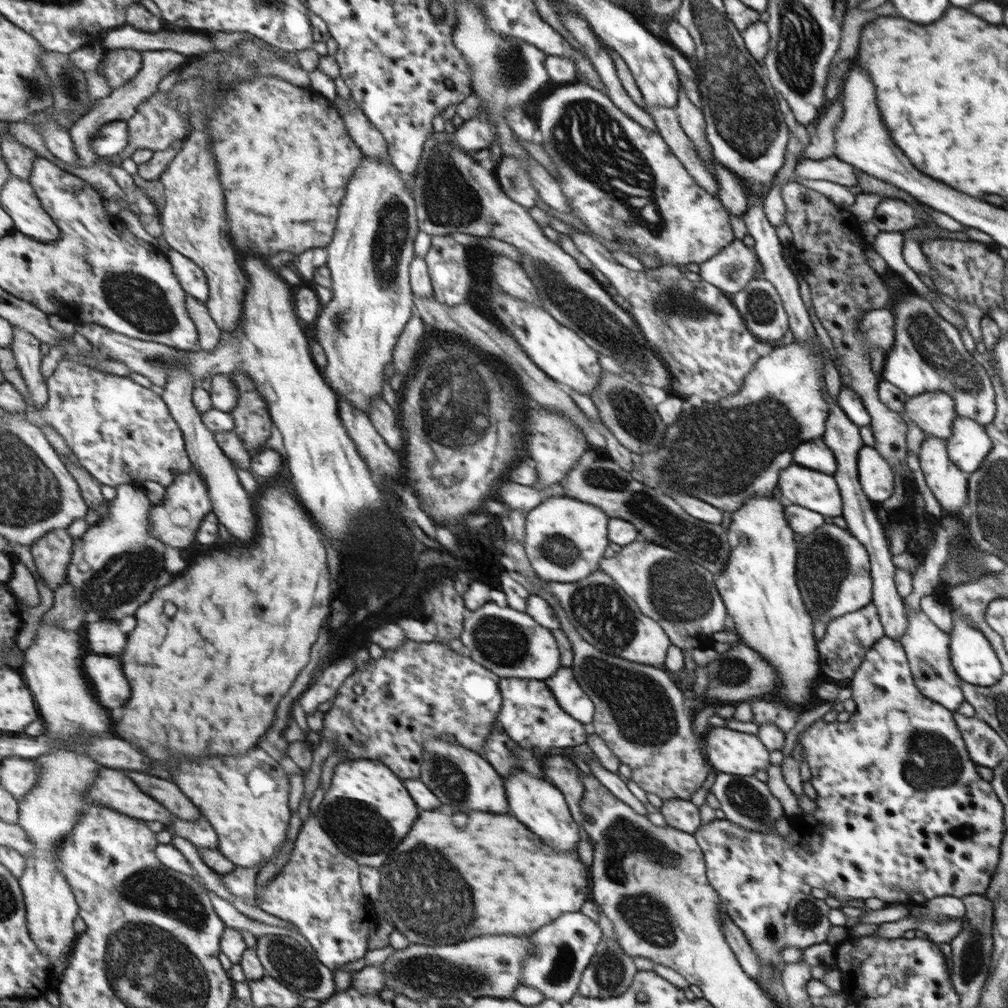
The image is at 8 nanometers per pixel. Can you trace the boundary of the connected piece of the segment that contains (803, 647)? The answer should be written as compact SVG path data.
M753 494L731 516L728 536L732 555L728 568L716 581L718 592L728 618L732 618L736 636L776 669L776 701L782 700L792 708L794 704L804 706L812 700L812 686L820 672L820 654L814 644L812 616L804 610L798 590L794 530L789 525L785 507L775 497Z

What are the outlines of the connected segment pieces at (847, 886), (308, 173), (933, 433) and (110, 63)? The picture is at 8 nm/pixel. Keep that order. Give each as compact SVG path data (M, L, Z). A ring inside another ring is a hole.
M888 636L881 639L876 646L866 654L864 662L858 667L853 683L850 684L852 690L851 699L856 703L856 710L852 713L846 722L826 722L817 720L811 724L806 730L798 734L797 739L802 744L802 756L808 762L812 778L810 780L812 786L816 790L816 809L812 813L802 811L795 817L795 828L787 836L779 835L777 832L760 833L757 830L746 829L742 825L736 825L728 819L714 819L708 823L704 823L702 827L697 828L693 834L697 838L697 843L702 848L705 855L705 864L708 867L709 883L717 889L718 896L721 897L722 904L726 914L742 929L744 936L748 939L750 947L754 949L754 953L758 955L761 966L762 989L771 992L771 996L775 996L771 988L773 988L773 972L771 966L777 966L781 971L784 966L781 950L786 948L786 940L784 940L784 923L782 904L784 900L788 902L790 898L796 895L796 876L798 882L804 882L814 888L822 888L828 892L828 896L836 898L842 904L852 902L852 900L866 900L867 898L880 898L886 904L903 904L906 906L920 905L934 897L954 896L962 898L968 894L985 895L990 886L990 880L1000 862L1000 846L1004 838L1004 805L998 800L998 796L994 794L990 782L982 780L976 772L976 763L968 758L968 752L964 748L964 738L954 722L954 714L945 705L938 704L937 701L930 700L921 689L916 685L916 679L912 673L912 666L909 664L908 654L905 652L904 646L900 641L891 640ZM814 828L816 834L820 836L820 840L816 842L808 842L801 830L808 831Z
M257 77L253 80L239 83L236 89L230 89L226 100L222 100L222 104L218 104L218 108L214 108L210 112L210 120L208 120L208 128L212 128L210 133L216 140L216 156L220 160L220 168L222 168L222 180L226 184L226 194L228 194L228 204L230 204L230 218L234 222L230 222L230 231L234 233L234 243L238 244L238 250L244 254L256 253L262 256L270 257L276 255L276 252L290 251L298 256L313 248L325 248L334 242L334 235L337 234L338 221L341 218L342 203L346 200L346 185L354 173L356 167L362 166L362 152L358 150L358 146L350 138L344 118L339 110L334 106L335 102L328 100L326 96L322 96L316 90L310 90L310 87L302 87L293 84L292 81L282 79L281 77Z
M944 391L924 392L905 402L904 411L926 437L950 439L957 416L956 400Z
M132 48L108 50L100 70L114 91L132 84L144 68L143 52Z

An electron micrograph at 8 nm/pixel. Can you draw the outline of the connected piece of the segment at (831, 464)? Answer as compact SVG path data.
M822 437L798 446L793 455L793 462L804 468L818 469L818 472L831 475L837 472L837 457L834 456L833 449L825 443Z

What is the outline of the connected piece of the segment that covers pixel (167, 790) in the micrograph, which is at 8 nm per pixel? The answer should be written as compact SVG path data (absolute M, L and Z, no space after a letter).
M128 774L128 776L138 780L138 784L142 784L146 792L161 800L178 818L198 821L204 815L202 809L174 782L168 782L164 778L156 780L156 776L148 774Z

